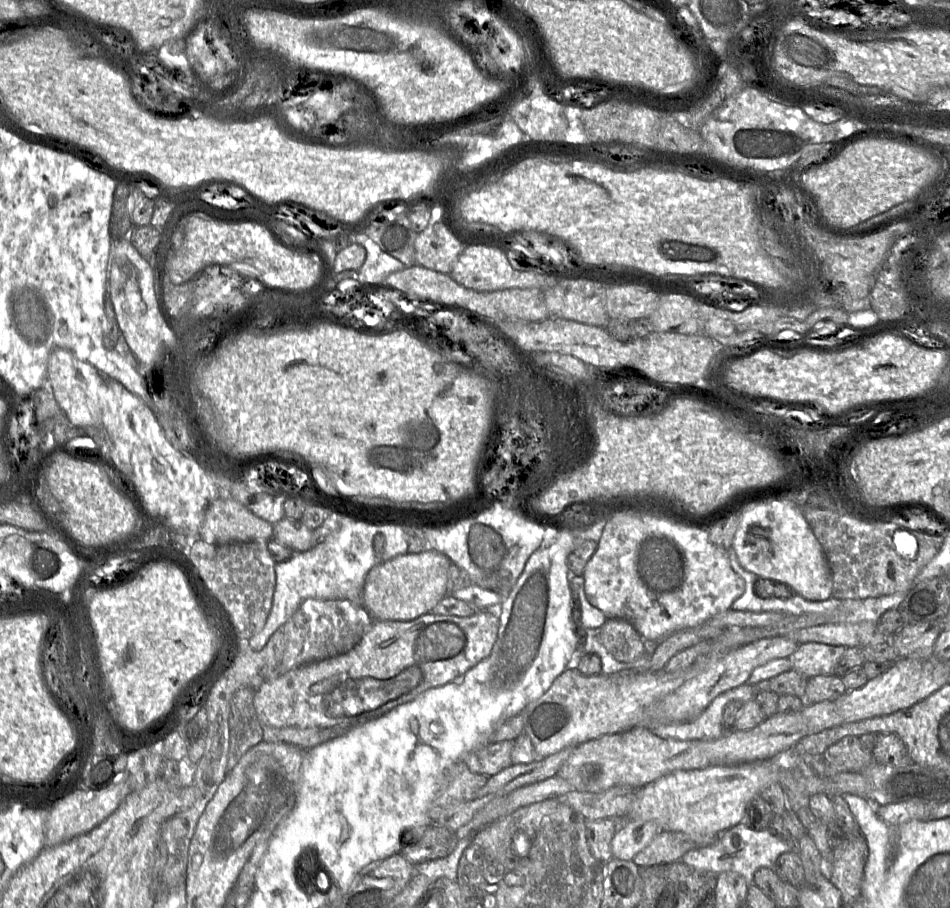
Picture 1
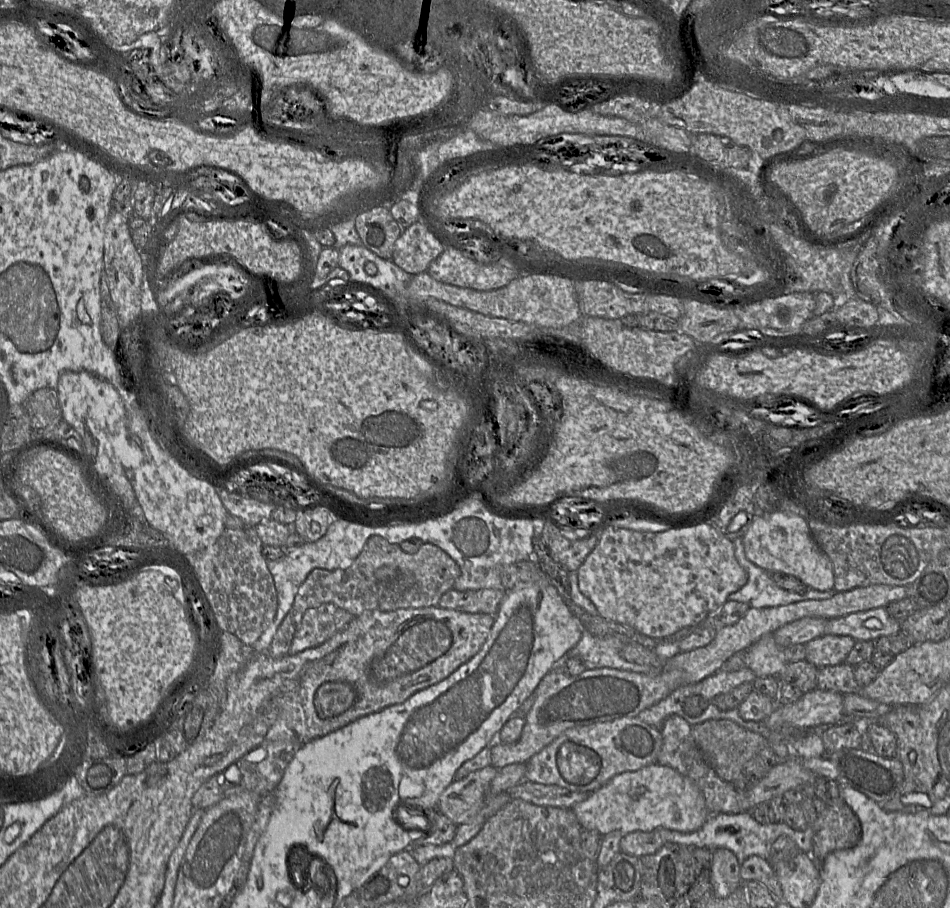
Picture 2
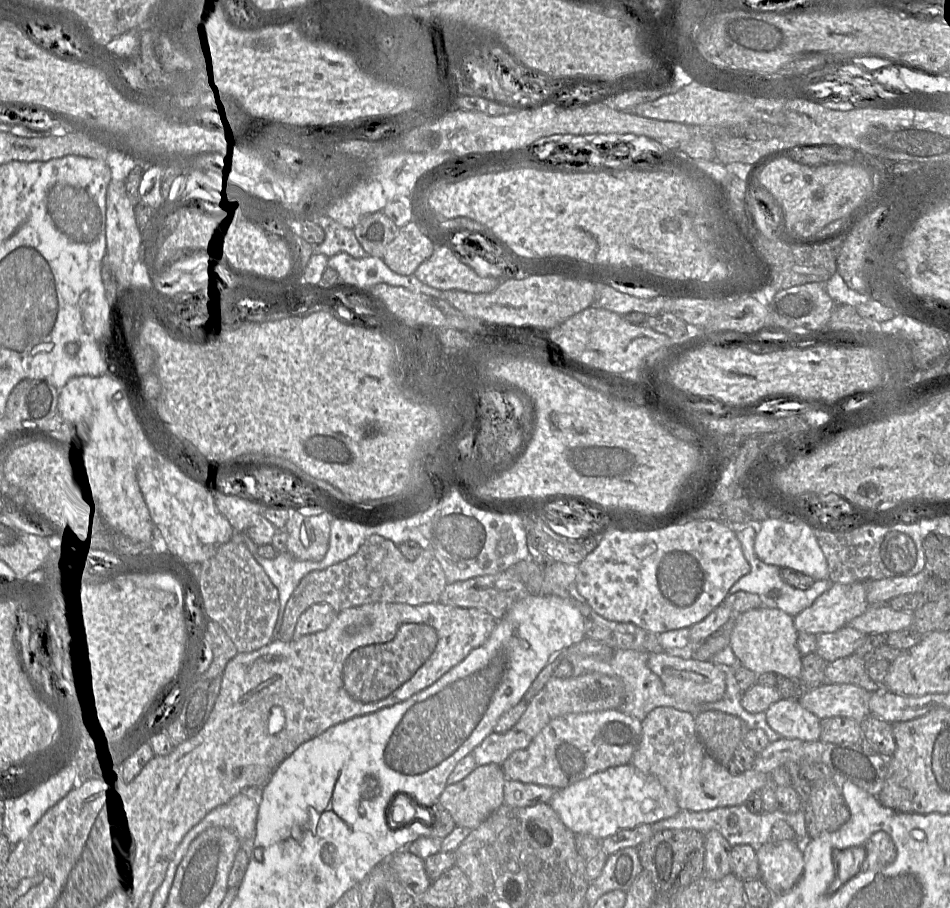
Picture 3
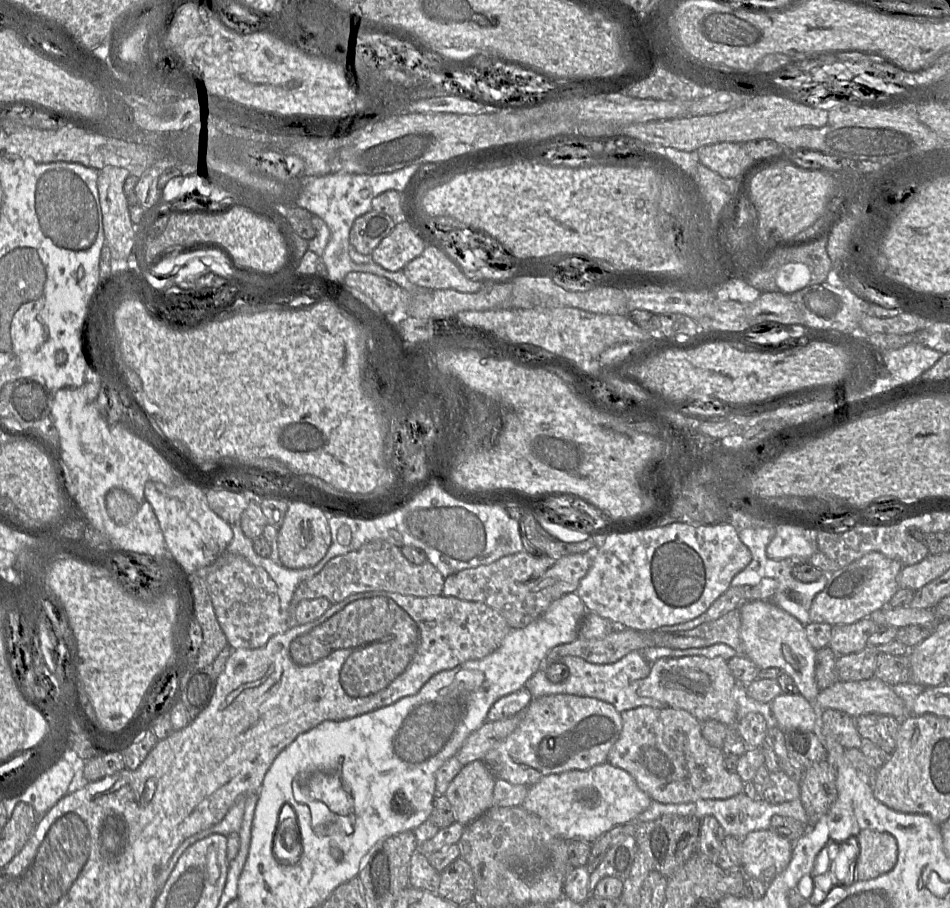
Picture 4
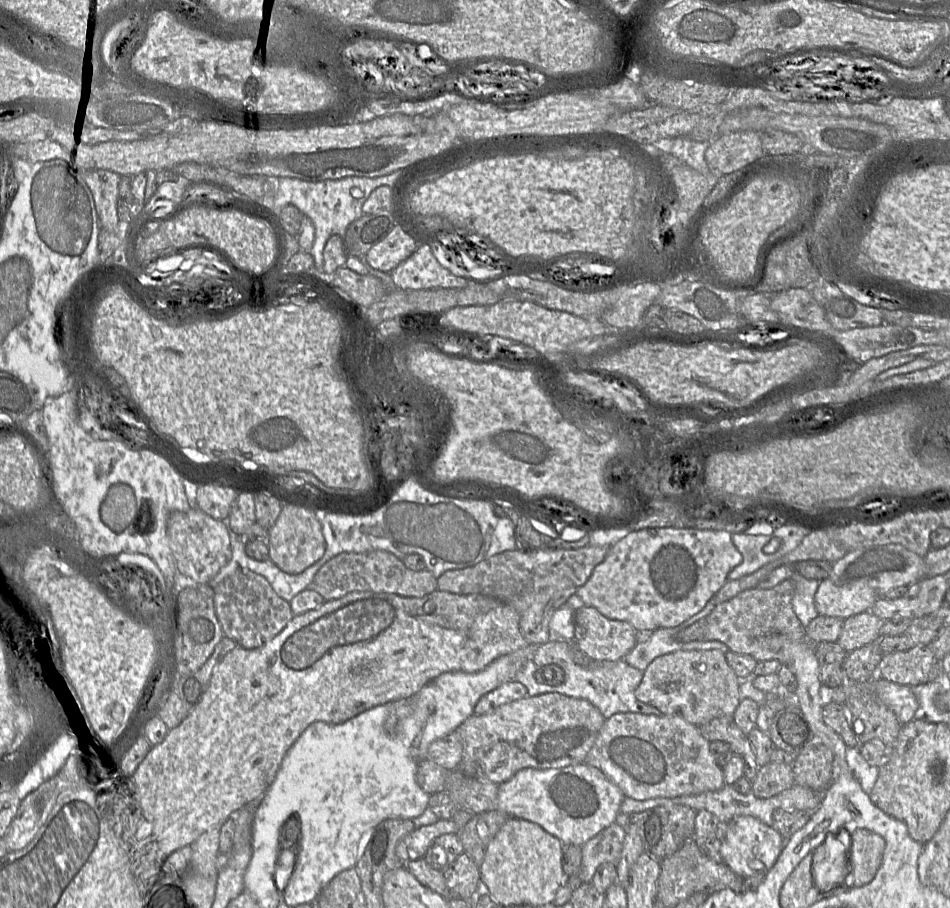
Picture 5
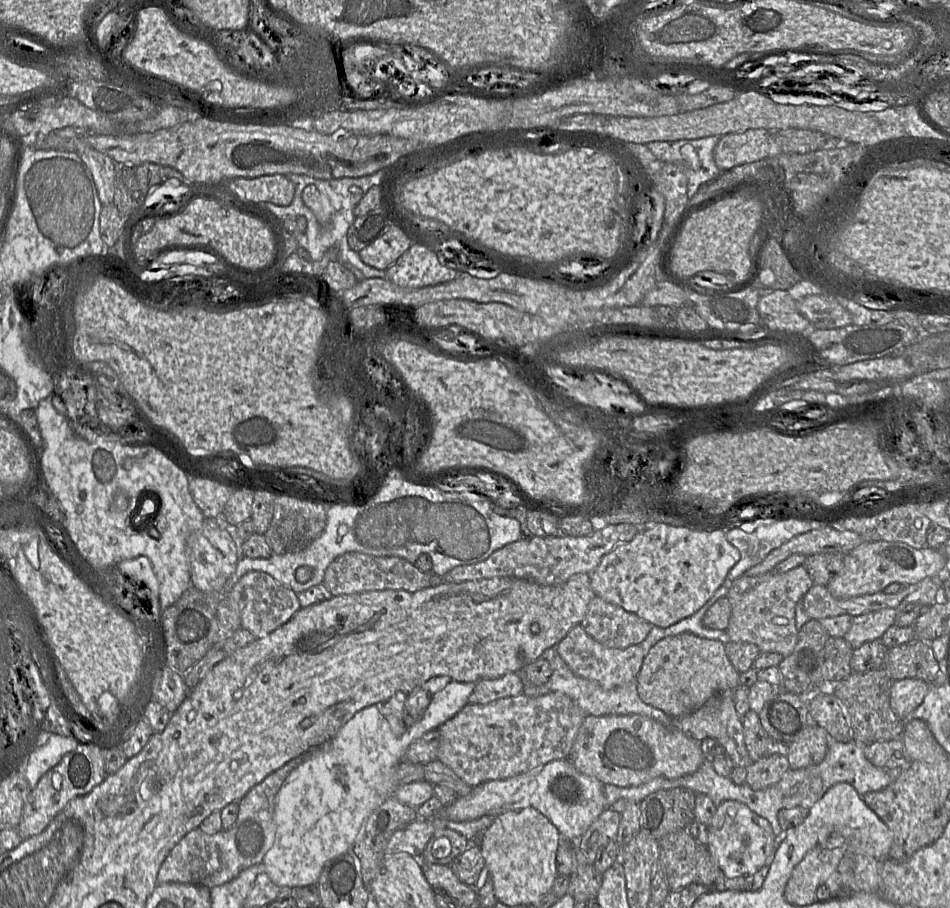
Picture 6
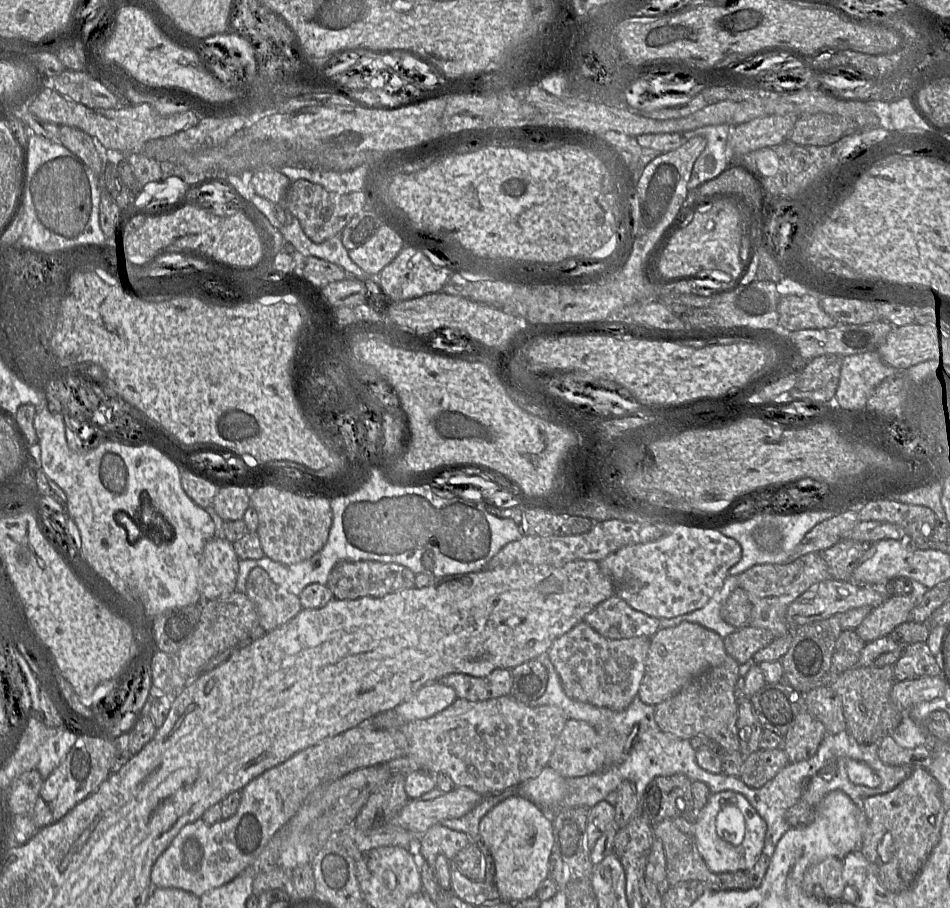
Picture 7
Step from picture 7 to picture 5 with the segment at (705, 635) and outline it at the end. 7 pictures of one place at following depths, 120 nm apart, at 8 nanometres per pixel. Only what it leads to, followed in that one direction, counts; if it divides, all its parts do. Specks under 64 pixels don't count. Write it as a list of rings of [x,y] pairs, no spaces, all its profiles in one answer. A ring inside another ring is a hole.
[[[677,650],[655,658],[648,665],[635,695],[640,701],[658,708],[665,715],[680,715],[689,723],[700,726],[714,718],[734,714],[740,702],[740,682],[722,651]]]

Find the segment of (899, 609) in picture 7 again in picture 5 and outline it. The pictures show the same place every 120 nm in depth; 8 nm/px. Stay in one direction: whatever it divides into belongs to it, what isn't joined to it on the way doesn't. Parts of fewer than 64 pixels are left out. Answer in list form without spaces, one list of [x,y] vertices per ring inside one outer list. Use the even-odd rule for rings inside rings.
[[[863,612],[843,620],[841,634],[837,643],[850,653],[865,645],[878,642],[884,620],[871,612]]]

